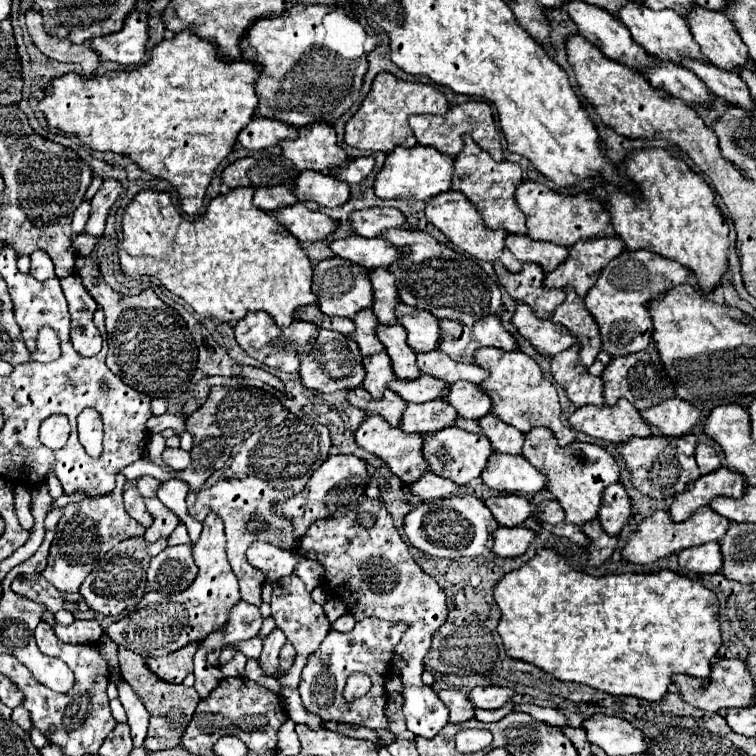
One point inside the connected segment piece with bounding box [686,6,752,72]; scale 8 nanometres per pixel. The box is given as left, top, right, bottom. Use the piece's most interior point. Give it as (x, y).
(721, 44)

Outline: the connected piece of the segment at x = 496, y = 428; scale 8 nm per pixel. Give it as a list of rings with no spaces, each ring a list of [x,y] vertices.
[[[488,414],[488,416],[480,418],[478,424],[482,428],[482,434],[492,442],[492,448],[496,452],[520,454],[520,444],[522,444],[524,434],[520,434],[516,428],[504,424],[494,414]]]

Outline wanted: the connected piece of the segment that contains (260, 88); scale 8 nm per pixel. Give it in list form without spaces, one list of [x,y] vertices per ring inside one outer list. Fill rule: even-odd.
[[[308,4],[294,10],[286,10],[284,14],[274,18],[258,20],[254,26],[250,26],[250,30],[244,34],[240,42],[242,58],[262,68],[254,84],[258,96],[256,116],[274,118],[294,128],[310,126],[316,122],[332,124],[334,120],[338,120],[360,98],[362,78],[368,68],[364,38],[366,32],[360,26],[360,22],[356,22],[342,8],[336,6]]]

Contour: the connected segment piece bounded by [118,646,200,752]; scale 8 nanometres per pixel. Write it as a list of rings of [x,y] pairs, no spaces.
[[[124,646],[118,648],[118,668],[120,668],[122,678],[134,688],[134,692],[140,696],[142,704],[146,706],[146,710],[150,714],[150,730],[148,730],[146,742],[144,742],[144,748],[148,752],[176,748],[200,702],[198,692],[194,688],[186,688],[184,684],[164,684],[162,680],[156,680],[156,676],[152,676],[152,672],[148,672],[148,666],[144,664],[144,660]]]

